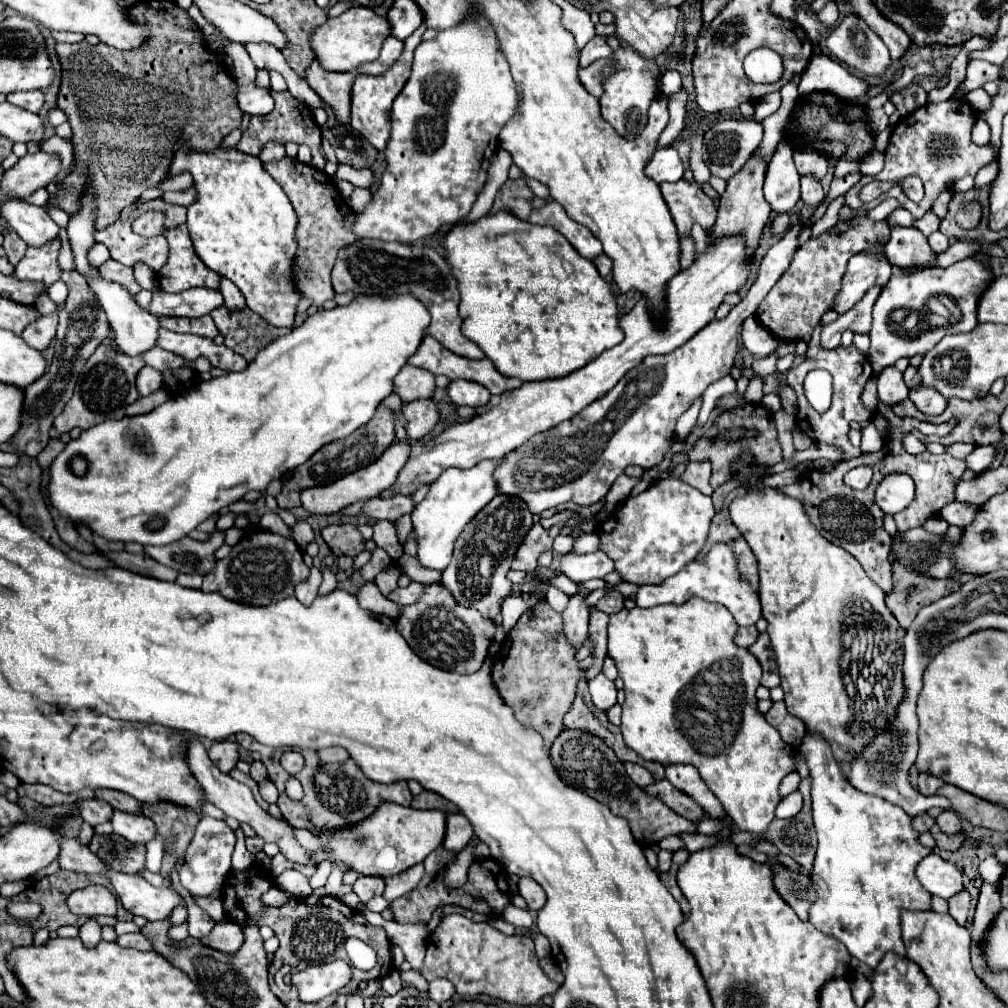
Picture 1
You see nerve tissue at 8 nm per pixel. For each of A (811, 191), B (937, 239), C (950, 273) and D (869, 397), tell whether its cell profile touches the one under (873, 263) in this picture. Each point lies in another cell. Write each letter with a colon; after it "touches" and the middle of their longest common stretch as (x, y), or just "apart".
A: apart
B: apart
C: touches (890, 276)
D: apart

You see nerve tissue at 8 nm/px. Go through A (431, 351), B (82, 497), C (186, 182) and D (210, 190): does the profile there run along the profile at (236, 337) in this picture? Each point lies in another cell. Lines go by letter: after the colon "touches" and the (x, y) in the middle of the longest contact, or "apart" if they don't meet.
A: apart
B: touches (268, 344)
C: apart
D: touches (267, 320)

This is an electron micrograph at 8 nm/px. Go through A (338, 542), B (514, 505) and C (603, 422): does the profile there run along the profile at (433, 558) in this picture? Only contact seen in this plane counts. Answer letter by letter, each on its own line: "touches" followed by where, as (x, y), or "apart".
A: apart
B: touches (464, 527)
C: touches (494, 475)

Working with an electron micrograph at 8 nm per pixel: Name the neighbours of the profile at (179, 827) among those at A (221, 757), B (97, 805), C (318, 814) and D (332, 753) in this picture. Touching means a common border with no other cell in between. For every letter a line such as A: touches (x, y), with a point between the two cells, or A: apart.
A: apart
B: apart
C: apart
D: apart

